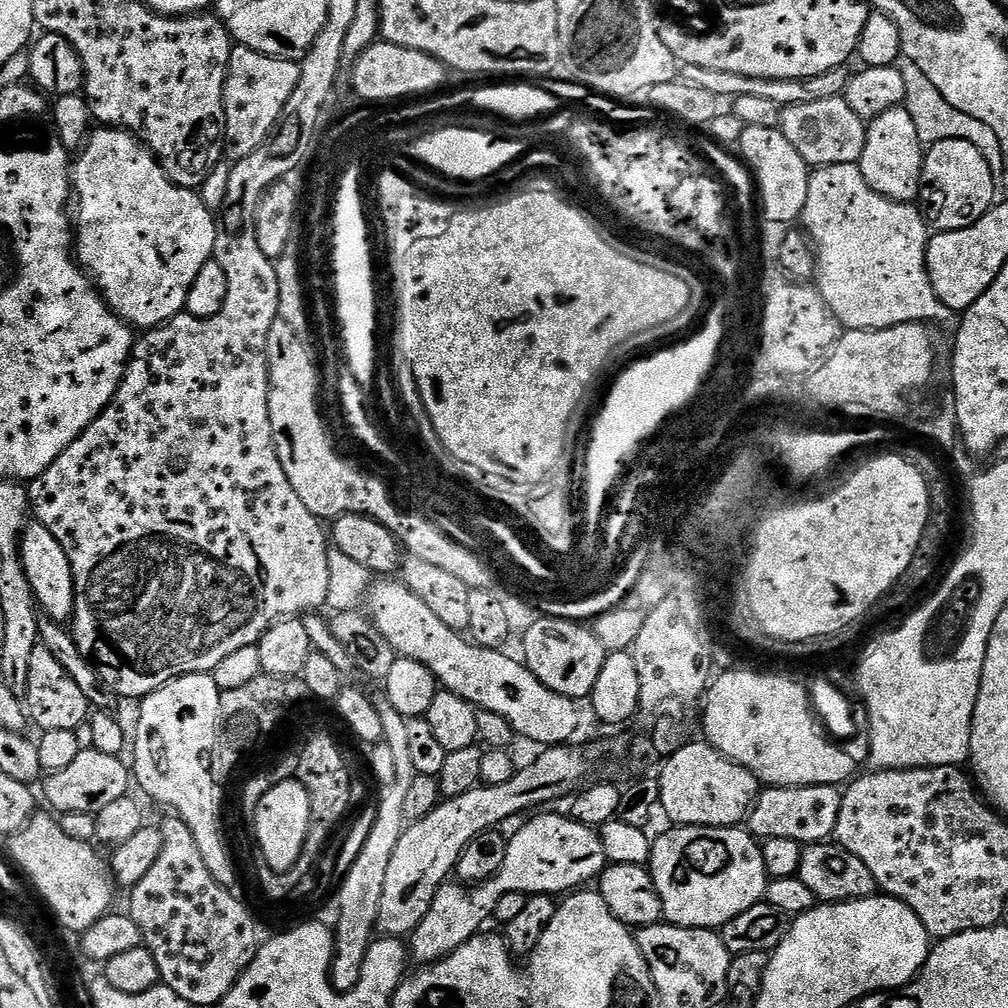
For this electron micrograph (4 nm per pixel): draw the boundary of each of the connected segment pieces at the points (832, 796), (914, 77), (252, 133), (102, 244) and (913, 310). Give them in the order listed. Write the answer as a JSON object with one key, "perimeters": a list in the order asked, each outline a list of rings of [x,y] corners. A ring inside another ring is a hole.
{"perimeters":[[[[835,784],[805,788],[765,787],[746,817],[747,831],[757,838],[794,838],[802,846],[827,841],[835,833],[842,792]]],[[[901,55],[898,67],[902,74],[902,82],[906,82],[903,107],[907,108],[914,122],[914,130],[918,130],[920,143],[931,146],[947,140],[970,142],[970,146],[978,146],[978,150],[982,150],[982,158],[986,158],[992,175],[997,178],[1003,177],[1006,157],[1002,154],[1002,142],[998,142],[998,134],[994,134],[994,130],[990,130],[986,122],[978,122],[978,118],[970,118],[970,114],[962,114],[962,110],[954,110],[954,106],[946,102],[938,86],[934,86],[934,82],[930,82],[930,78],[922,74],[918,62],[910,62],[910,58]]],[[[243,46],[232,49],[232,57],[228,63],[228,77],[224,83],[224,113],[226,114],[226,130],[224,131],[224,150],[229,161],[235,162],[254,154],[268,137],[284,114],[284,107],[294,94],[294,86],[298,86],[300,65],[294,60],[277,60],[275,56],[264,56]]],[[[97,127],[77,156],[70,168],[74,196],[80,199],[80,209],[74,212],[75,259],[125,324],[136,330],[159,328],[185,311],[202,266],[213,259],[218,231],[214,213],[203,204],[199,191],[174,183],[159,160],[131,132]]],[[[859,163],[843,164],[842,166],[826,166],[825,168],[815,169],[808,178],[808,193],[806,194],[806,206],[802,217],[802,228],[810,237],[811,243],[815,249],[815,259],[818,261],[818,277],[820,284],[818,291],[824,303],[827,305],[827,311],[839,323],[844,323],[845,329],[851,330],[870,330],[871,328],[893,328],[899,324],[918,324],[921,322],[933,322],[932,320],[949,319],[950,313],[947,306],[934,294],[934,286],[930,282],[930,274],[926,266],[926,254],[928,253],[928,241],[930,239],[930,225],[924,219],[923,211],[915,203],[897,204],[895,200],[887,200],[882,194],[878,194],[862,178],[862,170]]]]}

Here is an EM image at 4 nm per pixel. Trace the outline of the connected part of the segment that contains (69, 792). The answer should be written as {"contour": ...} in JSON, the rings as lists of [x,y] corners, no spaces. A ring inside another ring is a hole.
{"contour":[[[96,748],[86,749],[66,766],[57,772],[47,773],[43,777],[44,796],[53,813],[63,814],[86,814],[95,816],[101,812],[108,803],[115,802],[117,798],[129,795],[128,780],[130,784],[130,768],[127,763],[123,764],[120,756],[102,754]]]}

